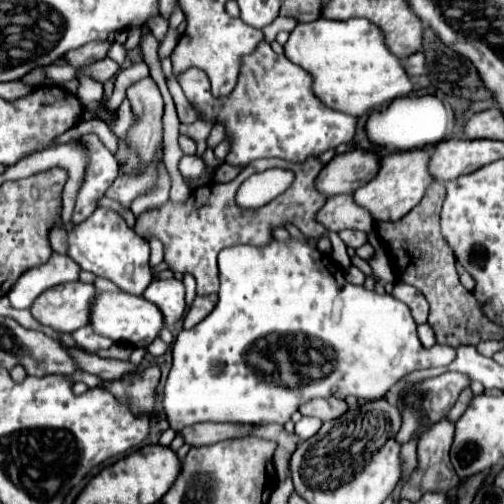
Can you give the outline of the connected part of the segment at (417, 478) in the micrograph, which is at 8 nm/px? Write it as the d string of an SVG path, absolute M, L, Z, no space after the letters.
M442 419L440 423L436 423L434 427L430 427L418 441L418 467L414 471L414 475L410 477L410 483L406 483L406 487L402 487L402 497L408 501L418 501L426 491L450 491L460 483L460 477L456 475L452 463L450 463L450 445L452 445L452 437L454 437L454 425L446 419Z

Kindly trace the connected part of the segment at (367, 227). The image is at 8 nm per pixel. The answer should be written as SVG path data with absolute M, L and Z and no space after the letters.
M336 195L326 201L326 205L318 211L318 221L326 225L328 231L340 229L358 229L364 233L372 231L372 215L364 211L358 203L354 203L352 195Z

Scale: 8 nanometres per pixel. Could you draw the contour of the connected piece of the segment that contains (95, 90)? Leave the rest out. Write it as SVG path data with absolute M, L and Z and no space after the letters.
M82 77L80 79L80 89L78 89L78 99L80 99L82 107L86 107L94 101L102 101L102 85L94 79Z

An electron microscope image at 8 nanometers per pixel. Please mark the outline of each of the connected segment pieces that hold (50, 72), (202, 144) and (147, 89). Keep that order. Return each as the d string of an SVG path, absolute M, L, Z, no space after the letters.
M46 65L44 67L44 75L48 77L48 79L54 79L58 85L60 83L64 83L64 81L70 81L70 79L74 79L74 67L70 67L70 65Z
M209 120L207 121L196 121L191 124L191 127L179 128L180 135L185 135L193 140L197 144L197 153L196 156L202 158L204 151L207 148L206 139L209 136L214 122Z
M151 76L140 79L128 87L126 97L132 103L134 113L140 117L138 125L130 129L130 143L138 149L142 159L154 155L158 143L162 143L162 95Z

